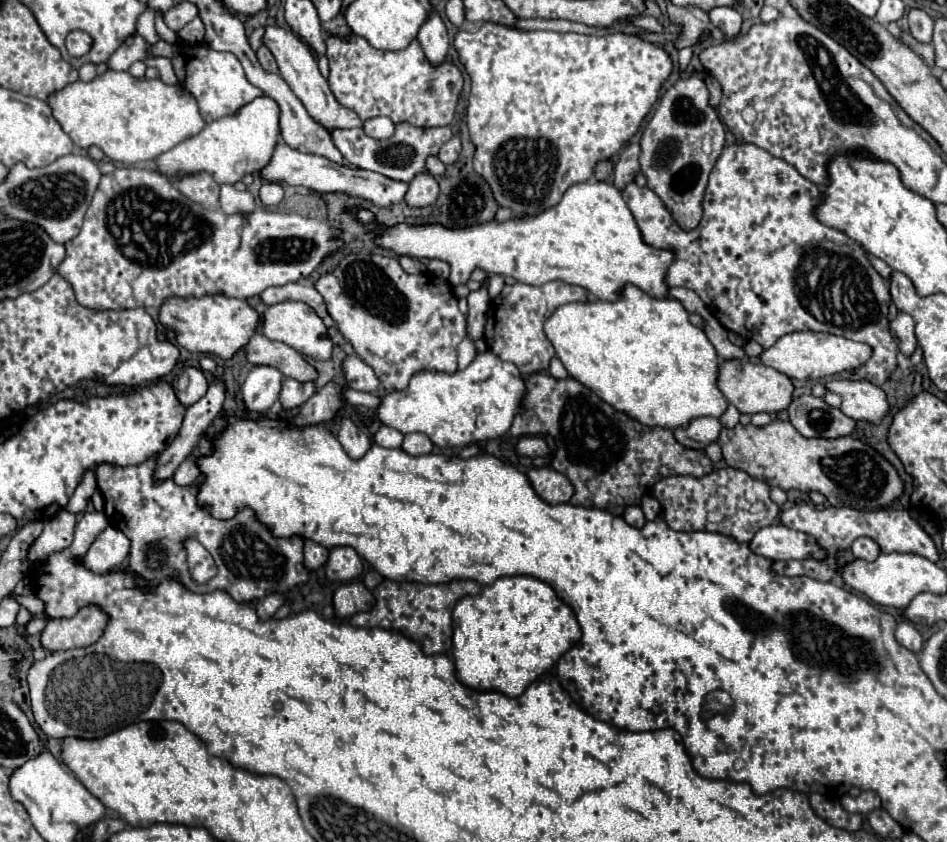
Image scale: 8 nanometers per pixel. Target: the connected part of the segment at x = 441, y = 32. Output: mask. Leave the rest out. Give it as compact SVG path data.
M430 10L426 22L420 26L418 42L420 42L426 58L432 64L440 64L448 56L450 38L448 38L446 26L444 26L444 20L440 18L440 14L436 10Z

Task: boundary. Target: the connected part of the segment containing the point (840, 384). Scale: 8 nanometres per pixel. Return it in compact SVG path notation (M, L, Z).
M830 380L824 384L824 402L842 410L854 420L868 420L878 424L890 410L886 394L866 380Z

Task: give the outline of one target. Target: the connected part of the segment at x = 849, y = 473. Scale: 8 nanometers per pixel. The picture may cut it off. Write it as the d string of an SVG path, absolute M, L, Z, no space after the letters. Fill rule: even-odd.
M772 420L766 426L754 424L736 424L734 428L722 428L718 444L722 448L724 460L728 466L746 470L750 476L766 480L770 486L780 486L782 490L800 490L800 492L820 492L832 506L850 506L850 508L886 508L894 498L902 494L902 480L898 478L896 468L882 458L874 448L868 444L852 438L804 438L788 420Z

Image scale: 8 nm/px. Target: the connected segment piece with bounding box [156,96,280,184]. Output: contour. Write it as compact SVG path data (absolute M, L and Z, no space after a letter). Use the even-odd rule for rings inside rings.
M260 96L246 104L244 108L240 108L238 114L224 116L220 120L206 124L204 130L198 132L196 136L190 136L172 150L160 154L156 158L158 170L164 172L168 178L206 170L214 176L218 184L234 184L242 180L244 174L258 172L270 160L280 132L278 112L280 108L272 98Z

